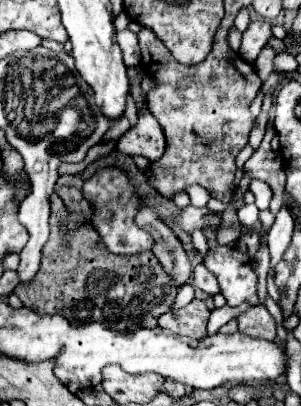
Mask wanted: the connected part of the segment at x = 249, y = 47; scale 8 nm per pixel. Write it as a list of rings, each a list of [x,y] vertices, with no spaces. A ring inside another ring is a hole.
[[[266,20],[250,22],[250,26],[246,28],[246,32],[242,34],[240,56],[244,60],[256,60],[256,56],[266,46],[266,42],[268,42],[270,36],[272,36],[272,26]]]

